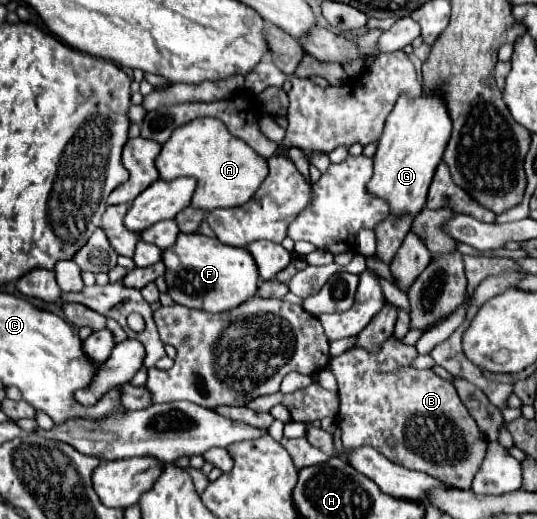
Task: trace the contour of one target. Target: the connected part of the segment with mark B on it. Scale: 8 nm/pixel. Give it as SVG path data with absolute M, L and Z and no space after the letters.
M391 338L391 342L383 344L379 354L367 354L367 350L351 348L345 354L329 360L327 368L333 372L339 384L341 408L337 414L337 424L341 426L341 442L347 446L347 450L353 450L355 446L373 446L381 454L387 454L387 458L391 458L395 464L425 472L451 488L469 490L487 454L489 442L469 416L449 380L439 378L431 370L413 370L409 366L415 356L417 350L413 346L405 346L397 338Z

